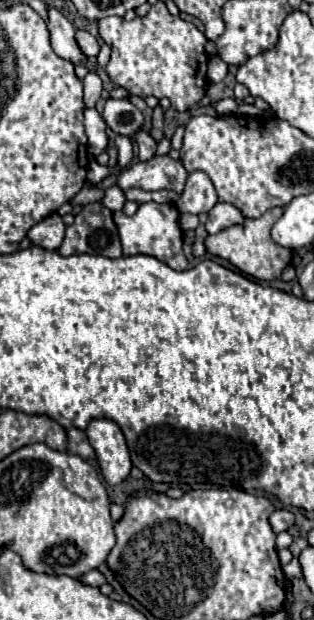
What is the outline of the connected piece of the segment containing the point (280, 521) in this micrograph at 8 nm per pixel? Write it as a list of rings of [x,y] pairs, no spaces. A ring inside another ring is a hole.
[[[275,510],[275,512],[271,514],[269,522],[271,522],[275,533],[278,534],[289,530],[289,528],[295,524],[295,516],[293,516],[293,512],[289,512],[289,510]]]

